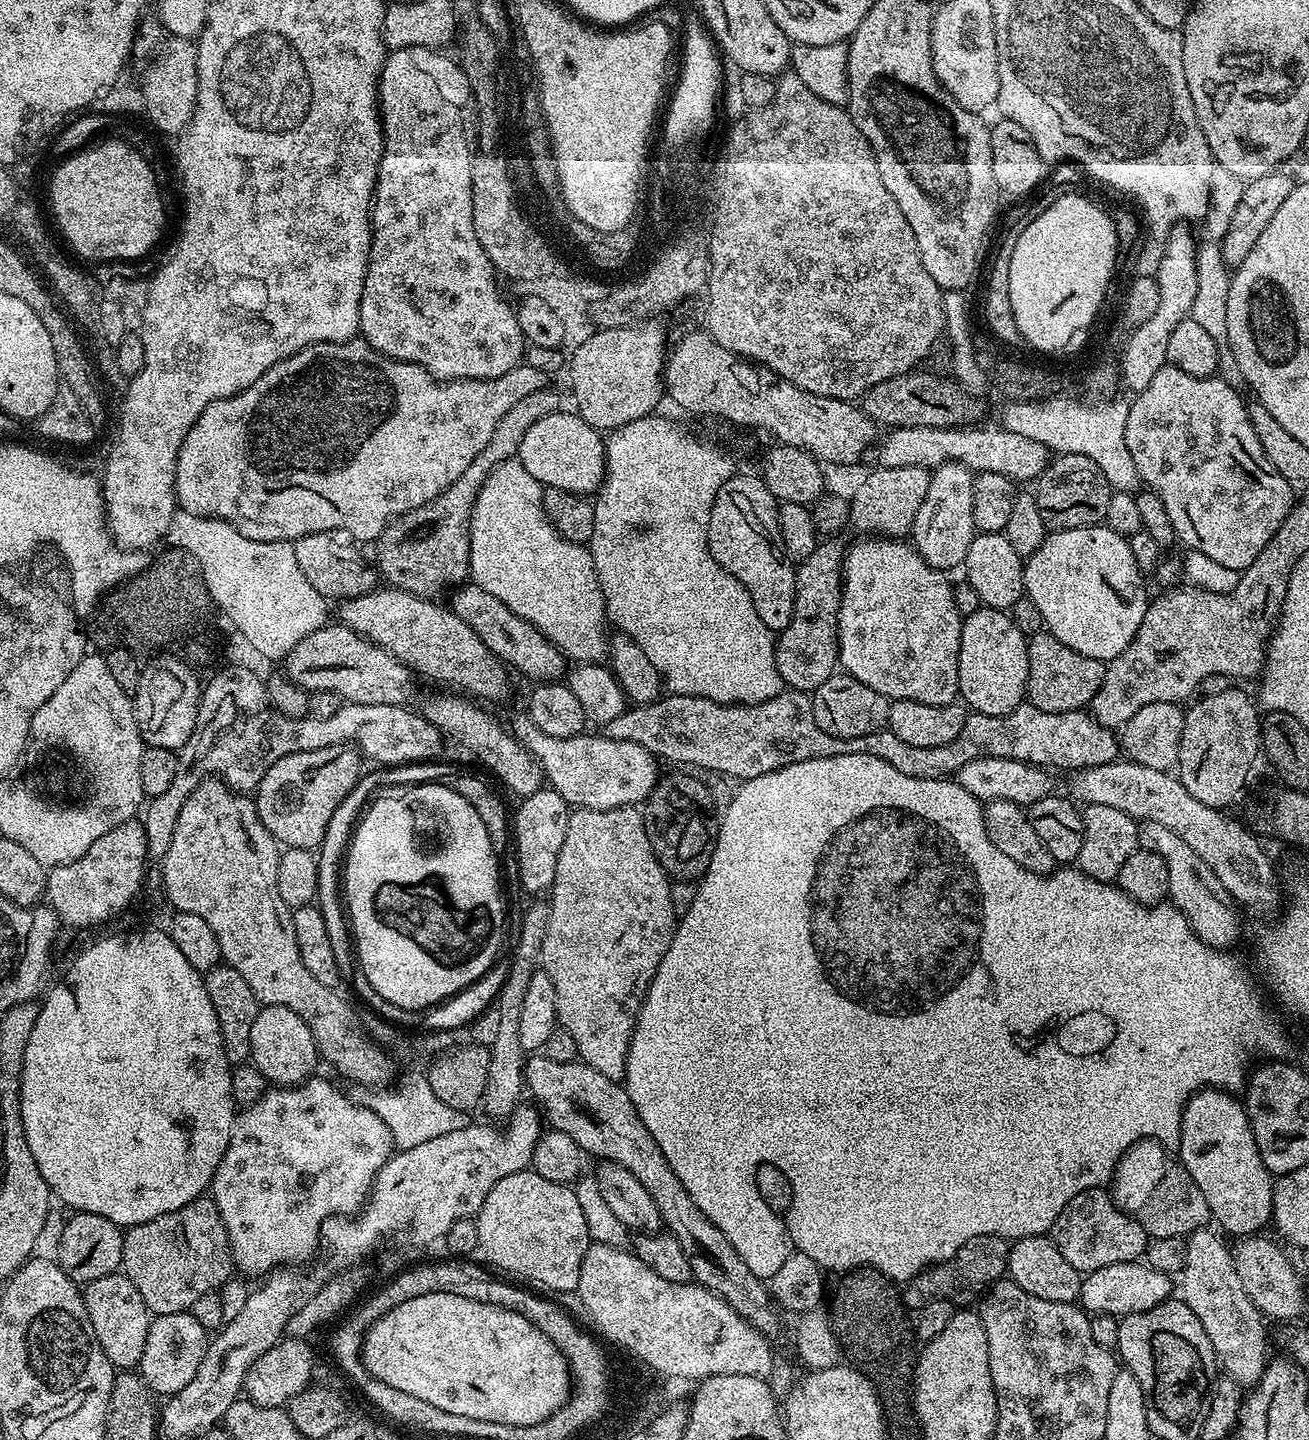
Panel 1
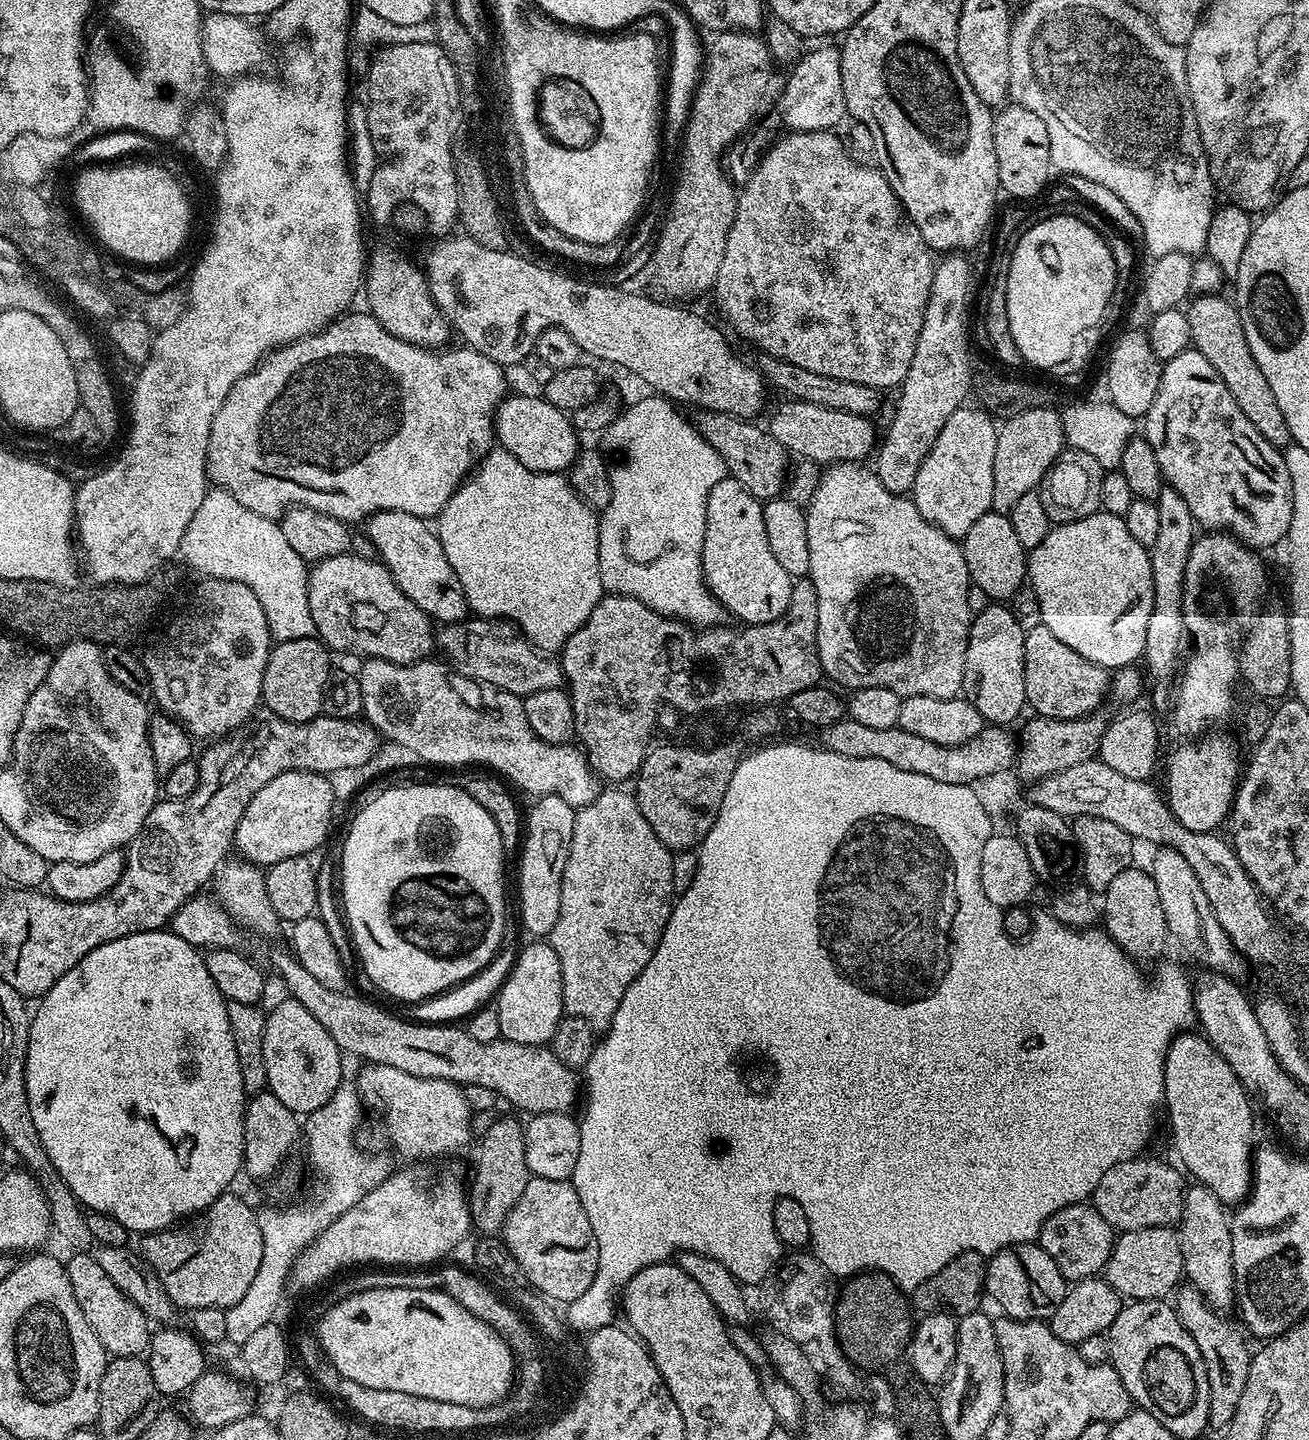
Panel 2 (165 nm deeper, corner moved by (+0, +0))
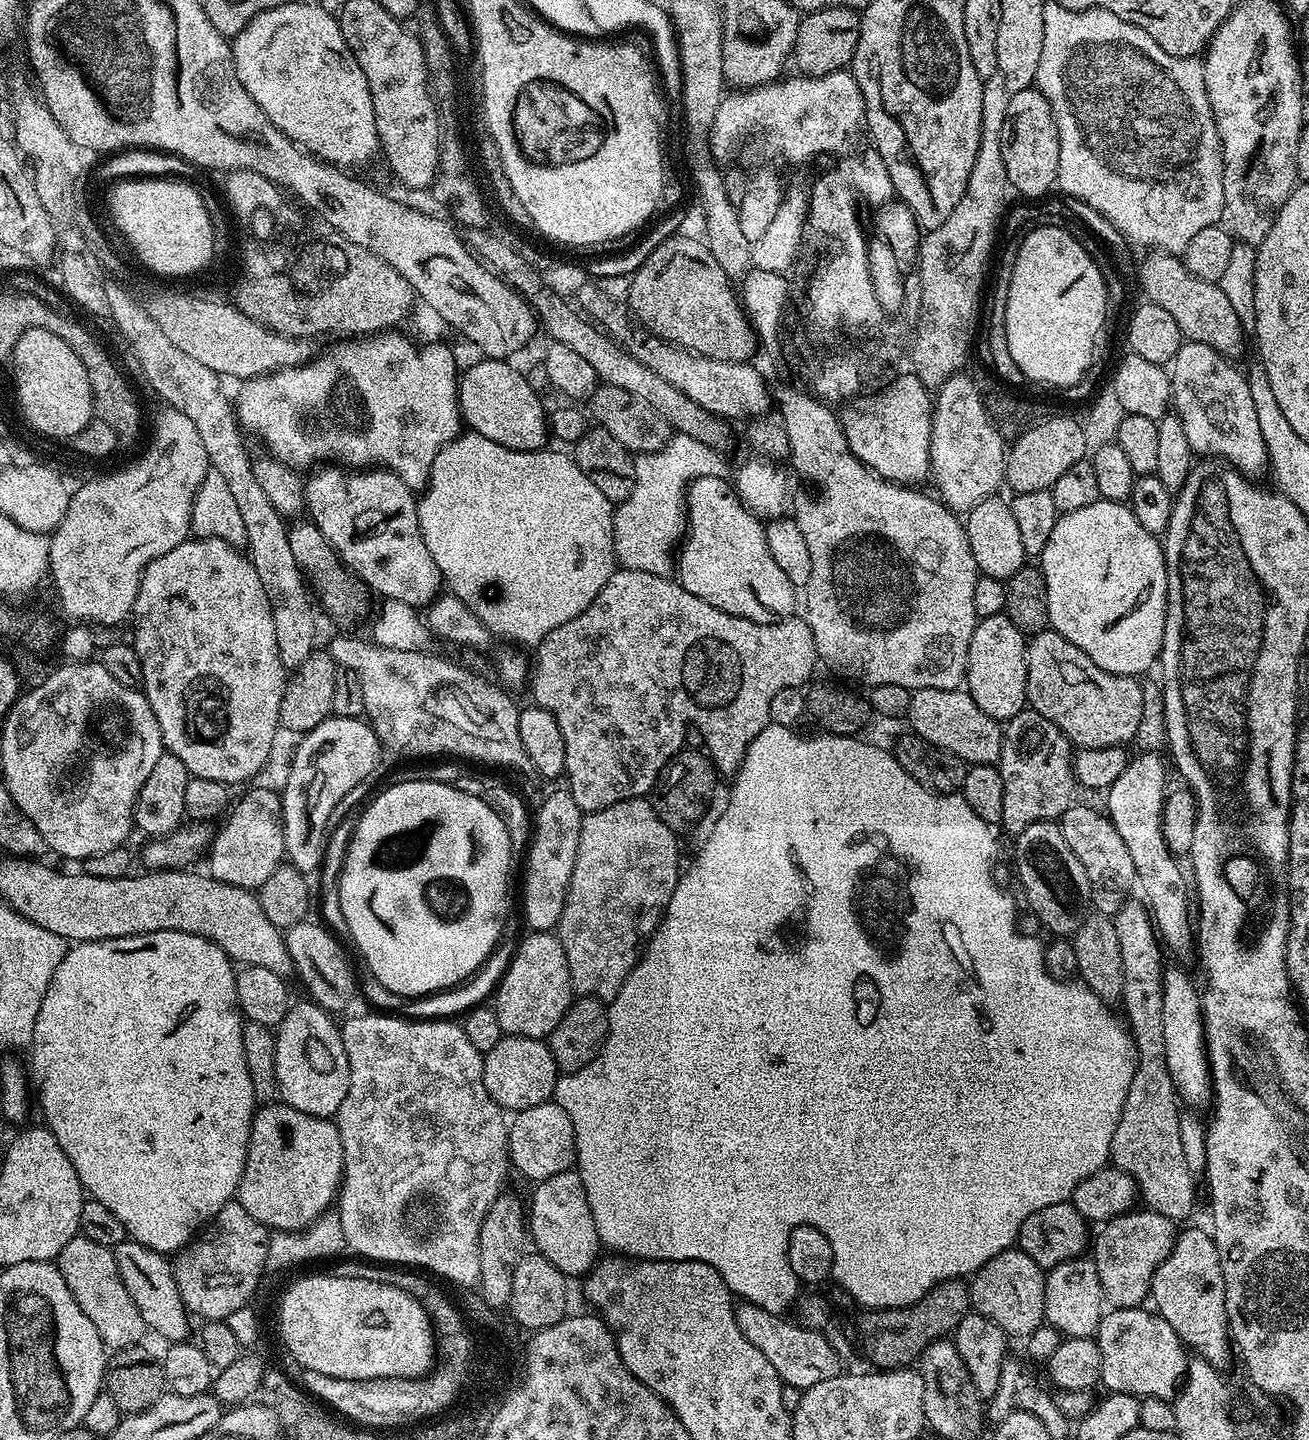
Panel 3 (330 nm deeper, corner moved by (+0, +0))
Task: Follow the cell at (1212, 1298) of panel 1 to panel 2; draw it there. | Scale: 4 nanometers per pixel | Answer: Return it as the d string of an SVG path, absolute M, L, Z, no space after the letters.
M1193 1183L1184 1193L1178 1231L1187 1283L1203 1294L1210 1307L1231 1309L1236 1303L1236 1279L1232 1261L1232 1225L1226 1206L1207 1186Z

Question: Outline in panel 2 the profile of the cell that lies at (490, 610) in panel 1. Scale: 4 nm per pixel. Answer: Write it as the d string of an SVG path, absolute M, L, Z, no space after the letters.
M386 510L375 512L368 517L368 540L376 547L375 555L380 563L385 564L394 578L394 582L437 625L459 624L469 619L470 609L462 582L458 582L458 574L450 566L446 558L446 550L442 550L442 542L427 519L414 514L402 514L402 510Z

